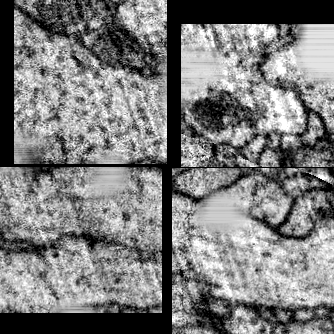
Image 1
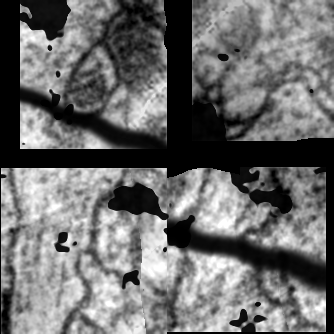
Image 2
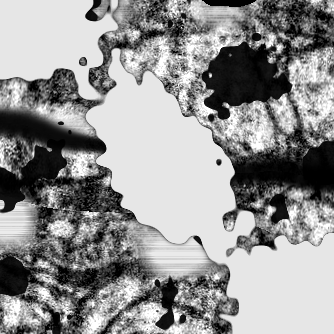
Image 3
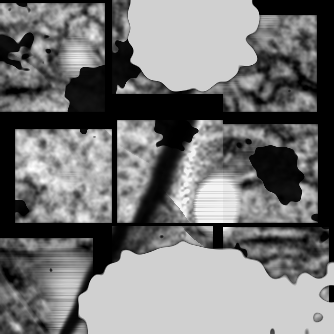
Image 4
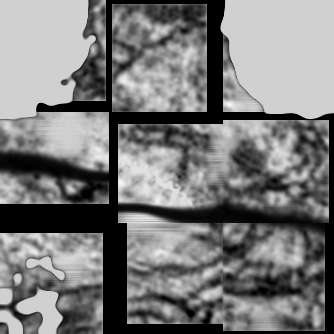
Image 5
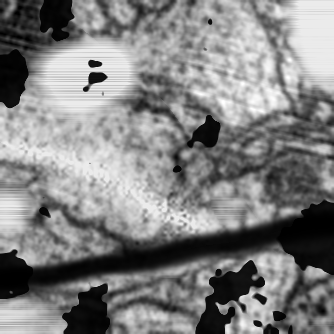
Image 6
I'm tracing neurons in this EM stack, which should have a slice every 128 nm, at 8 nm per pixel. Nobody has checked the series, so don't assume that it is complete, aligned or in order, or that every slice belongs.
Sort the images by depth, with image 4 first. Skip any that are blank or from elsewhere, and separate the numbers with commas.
4, 3, 6, 5, 2, 1

